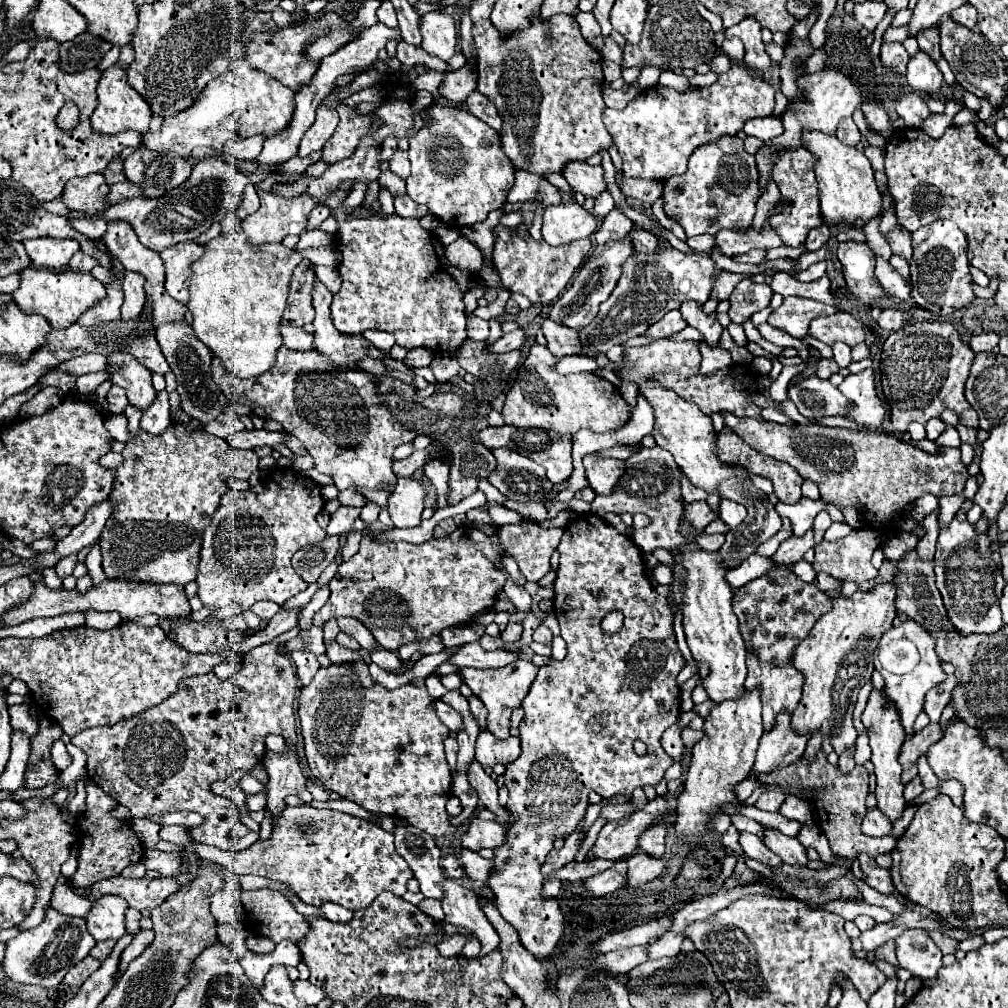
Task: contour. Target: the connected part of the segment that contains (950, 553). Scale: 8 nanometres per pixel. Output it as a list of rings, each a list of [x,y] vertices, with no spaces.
[[[954,519],[950,525],[940,529],[934,557],[936,585],[944,599],[944,607],[954,629],[960,635],[972,633],[994,633],[1004,627],[1000,613],[1000,597],[1006,581],[992,557],[992,543],[1002,543],[1006,537],[992,539],[988,533],[978,533],[976,525]]]

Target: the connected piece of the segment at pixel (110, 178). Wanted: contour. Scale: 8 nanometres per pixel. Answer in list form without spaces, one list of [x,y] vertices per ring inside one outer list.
[[[120,155],[114,157],[112,163],[108,163],[108,167],[106,167],[106,171],[104,171],[104,177],[106,177],[106,183],[108,183],[108,185],[114,185],[114,183],[126,179],[122,167],[124,167],[124,161],[122,161]]]

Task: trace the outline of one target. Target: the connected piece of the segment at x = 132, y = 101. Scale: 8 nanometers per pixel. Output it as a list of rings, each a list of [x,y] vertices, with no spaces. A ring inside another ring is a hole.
[[[112,65],[110,69],[102,71],[100,83],[98,83],[98,105],[94,109],[94,113],[90,115],[92,121],[92,129],[98,133],[106,133],[106,135],[114,135],[126,129],[134,129],[138,133],[146,133],[152,111],[150,105],[142,99],[142,95],[138,95],[138,91],[134,91],[126,79],[126,71],[122,67]]]

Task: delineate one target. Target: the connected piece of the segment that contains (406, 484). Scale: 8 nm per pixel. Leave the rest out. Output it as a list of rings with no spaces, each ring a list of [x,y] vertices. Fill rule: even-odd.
[[[398,477],[394,493],[388,497],[388,513],[396,527],[416,527],[420,525],[420,515],[424,511],[426,485],[420,479]]]

